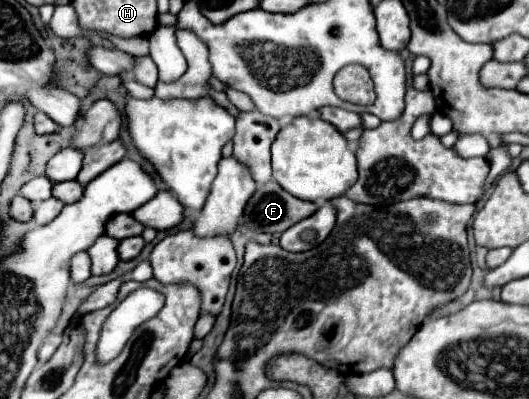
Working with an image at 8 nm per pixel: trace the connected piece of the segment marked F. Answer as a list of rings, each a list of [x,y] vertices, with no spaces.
[[[277,182],[259,186],[249,200],[243,224],[255,232],[283,234],[293,224],[309,218],[319,208],[317,202],[305,202],[285,192]]]

